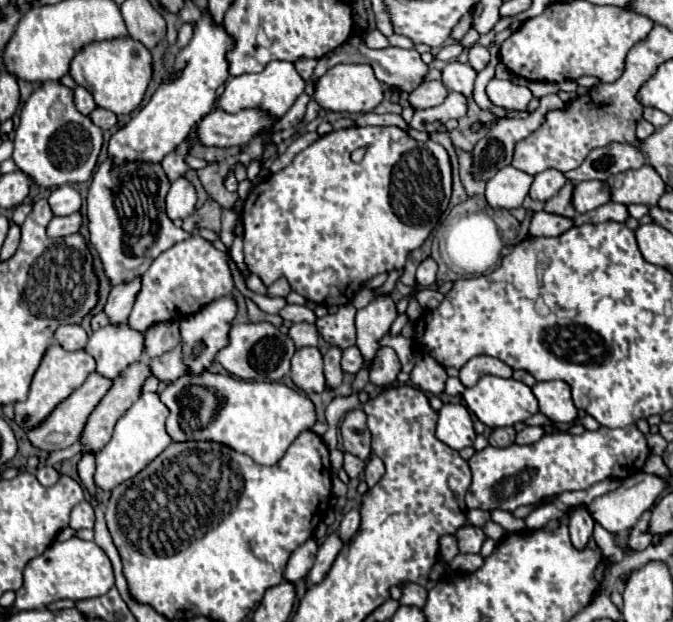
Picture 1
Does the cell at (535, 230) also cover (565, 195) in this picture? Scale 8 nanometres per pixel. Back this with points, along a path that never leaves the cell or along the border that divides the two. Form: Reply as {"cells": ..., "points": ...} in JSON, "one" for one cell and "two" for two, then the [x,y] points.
{"cells":"two","points":[[544,210],[546,212],[551,212],[552,214],[567,216],[568,218],[574,219]]}

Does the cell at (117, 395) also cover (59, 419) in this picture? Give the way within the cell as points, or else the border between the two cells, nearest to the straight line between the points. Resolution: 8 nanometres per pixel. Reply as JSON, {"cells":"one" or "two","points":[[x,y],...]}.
{"cells":"two","points":[[83,431],[88,421],[88,416],[90,416],[94,408],[100,403],[100,400],[104,398],[108,390],[114,385],[113,379]]}

